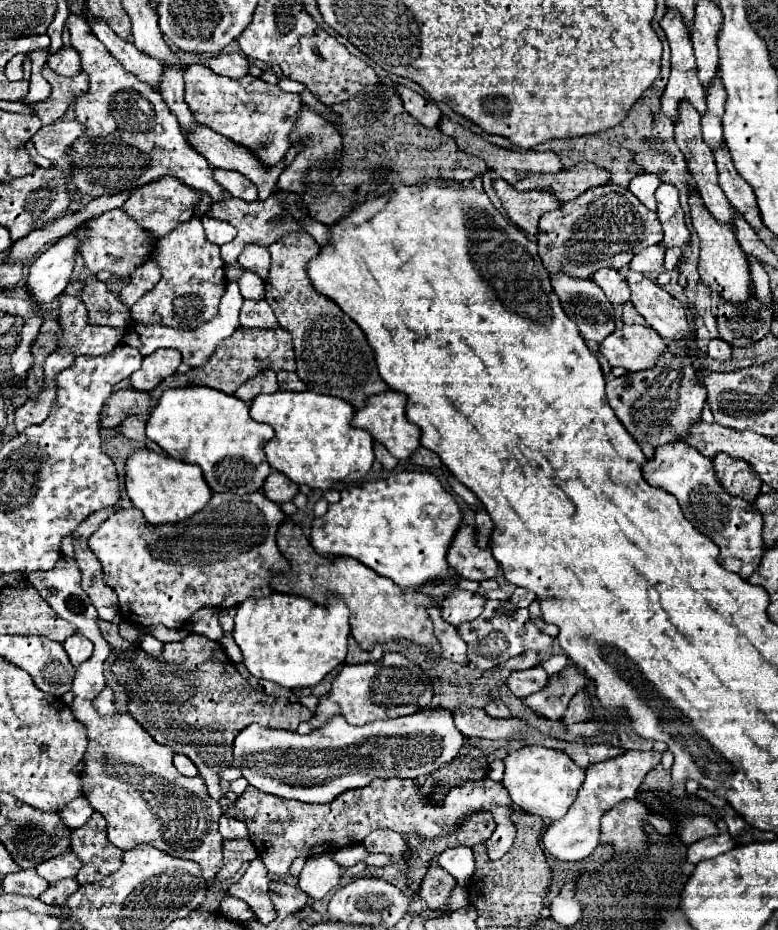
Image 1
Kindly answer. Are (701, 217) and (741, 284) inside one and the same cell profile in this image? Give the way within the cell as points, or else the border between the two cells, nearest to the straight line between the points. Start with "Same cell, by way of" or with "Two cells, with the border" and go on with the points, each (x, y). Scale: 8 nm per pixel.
Same cell, by way of (721, 246)

